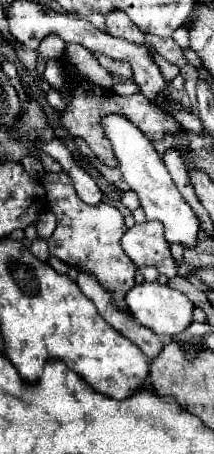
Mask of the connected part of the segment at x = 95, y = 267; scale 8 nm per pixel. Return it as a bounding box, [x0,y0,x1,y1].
[43,172,137,312]

